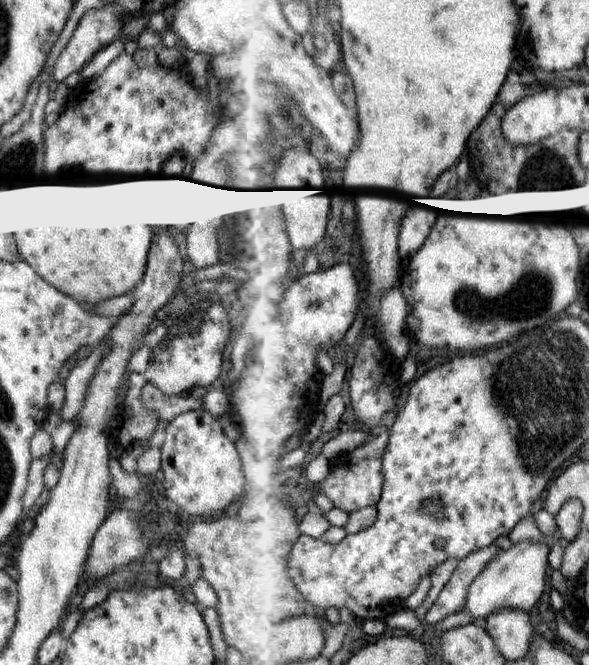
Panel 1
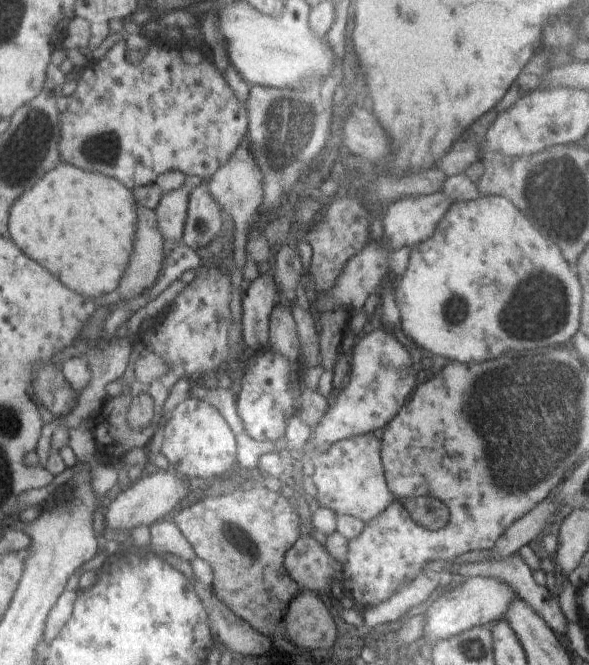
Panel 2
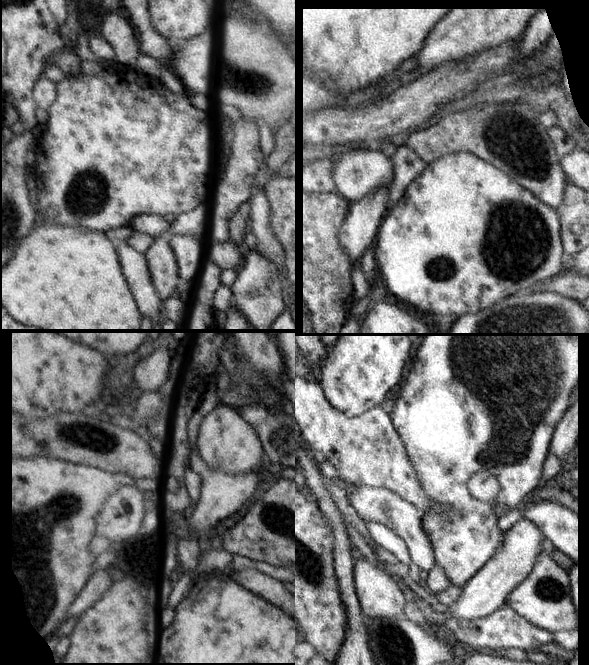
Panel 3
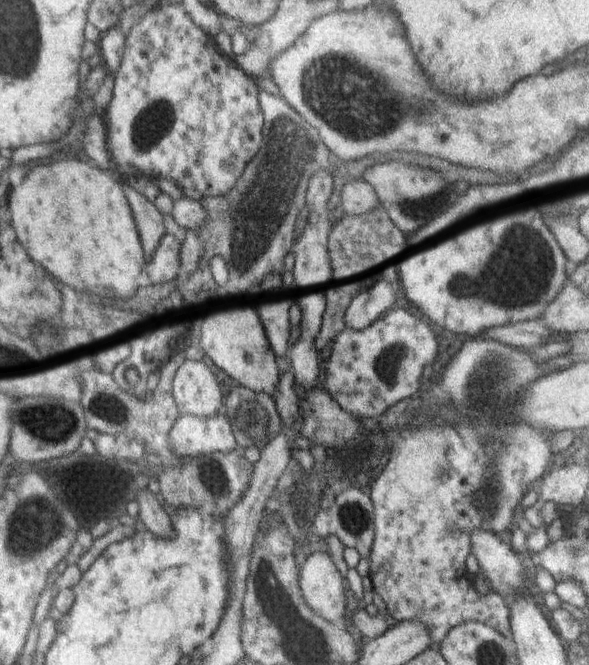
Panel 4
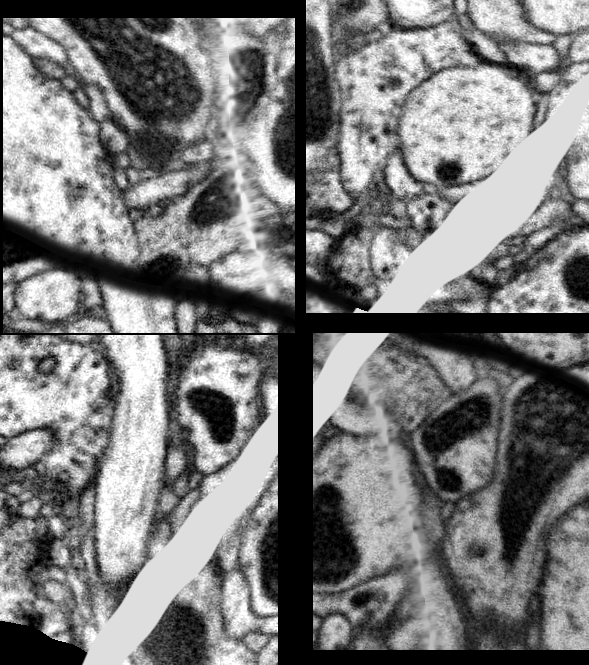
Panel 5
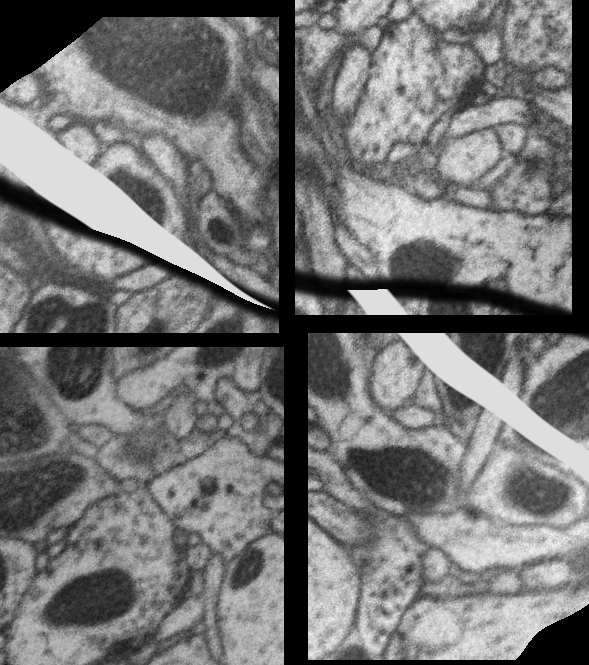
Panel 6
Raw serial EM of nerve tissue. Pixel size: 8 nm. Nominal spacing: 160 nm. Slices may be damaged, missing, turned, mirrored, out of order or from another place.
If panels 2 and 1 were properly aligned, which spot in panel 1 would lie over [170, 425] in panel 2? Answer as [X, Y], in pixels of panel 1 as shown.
[173, 432]

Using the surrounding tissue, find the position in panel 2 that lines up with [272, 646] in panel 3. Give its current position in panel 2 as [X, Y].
[182, 630]

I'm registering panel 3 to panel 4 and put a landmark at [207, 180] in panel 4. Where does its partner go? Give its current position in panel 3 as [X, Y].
[177, 197]

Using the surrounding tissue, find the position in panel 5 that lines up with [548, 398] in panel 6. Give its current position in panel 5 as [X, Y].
[193, 136]

